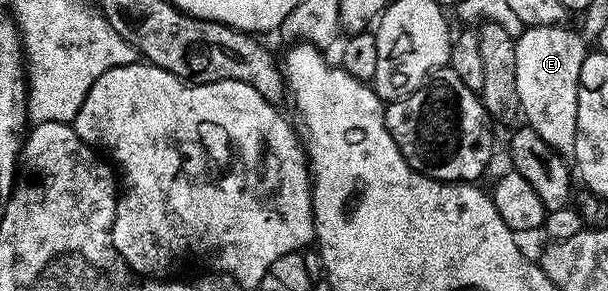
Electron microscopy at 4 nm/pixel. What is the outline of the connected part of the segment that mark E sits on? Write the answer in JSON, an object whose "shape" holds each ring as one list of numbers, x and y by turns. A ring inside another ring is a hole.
{"shape":[[566,25,527,26,515,40,516,87,520,111,529,128,563,157,573,158,576,143,576,116,579,110,580,67,588,45,575,29]]}

